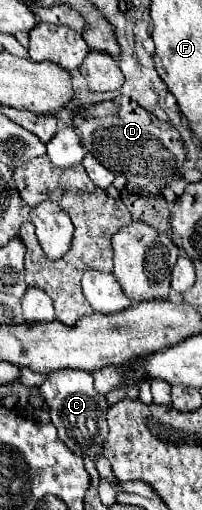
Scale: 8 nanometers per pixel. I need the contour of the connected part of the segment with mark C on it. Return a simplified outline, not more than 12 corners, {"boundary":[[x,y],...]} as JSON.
{"boundary":[[85,370],[39,386],[59,438],[83,458],[103,454],[107,398]]}

